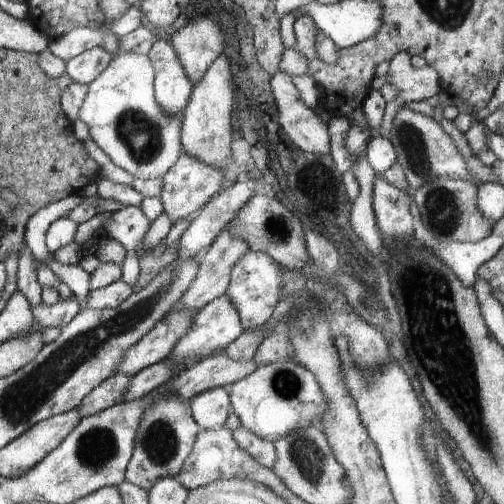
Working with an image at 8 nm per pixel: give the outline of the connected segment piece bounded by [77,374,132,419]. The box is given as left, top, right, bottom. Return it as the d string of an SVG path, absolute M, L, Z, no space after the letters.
M115 374L100 383L96 390L92 390L78 406L78 414L84 417L100 414L100 411L109 409L114 405L120 404L124 398L124 392L128 390L132 376L128 374Z

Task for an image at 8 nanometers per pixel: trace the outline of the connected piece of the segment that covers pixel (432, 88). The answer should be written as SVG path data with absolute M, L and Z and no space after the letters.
M399 52L390 61L388 82L398 90L398 96L386 103L379 131L382 138L390 138L394 117L406 102L426 100L441 91L440 77L436 70L428 66L414 68L411 58L408 52Z

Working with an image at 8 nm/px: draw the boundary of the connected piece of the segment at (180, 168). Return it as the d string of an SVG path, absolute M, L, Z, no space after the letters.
M183 153L176 161L176 164L168 170L163 176L164 184L162 184L162 194L160 194L160 200L163 204L163 212L166 212L172 220L172 225L176 224L178 220L184 220L188 218L192 212L196 212L208 204L209 200L212 200L218 192L221 191L224 183L224 174L218 170L218 168L212 168L212 166L206 166L204 162L188 156Z

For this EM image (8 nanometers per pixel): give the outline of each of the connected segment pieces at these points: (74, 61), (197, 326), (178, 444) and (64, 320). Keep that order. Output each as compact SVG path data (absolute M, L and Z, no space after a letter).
M94 47L70 58L66 63L66 72L74 83L87 85L108 68L112 58L107 50Z
M222 294L198 311L196 320L192 322L188 332L178 340L178 344L174 346L174 350L172 350L169 358L170 360L176 360L176 362L186 362L186 360L192 360L192 358L208 356L210 352L216 352L220 348L224 350L244 332L245 330L236 306L230 302L228 294Z
M166 394L156 398L142 414L140 426L136 430L134 452L126 468L125 480L148 492L156 481L164 478L178 478L184 461L188 458L202 428L194 422L189 405L176 394Z
M74 295L68 300L60 297L52 306L46 306L43 302L38 306L30 305L30 310L40 327L63 329L79 313L80 306Z

